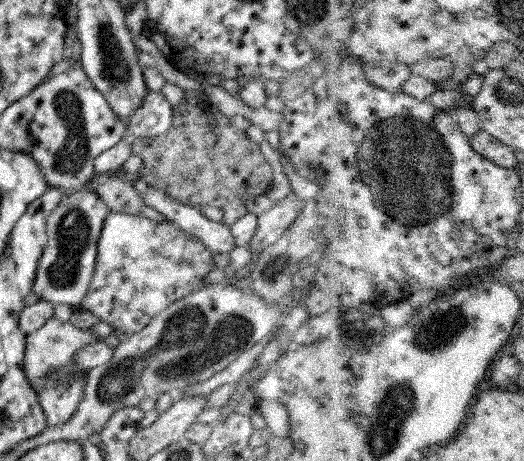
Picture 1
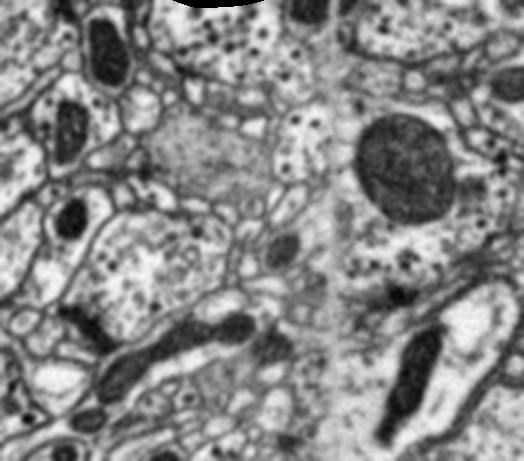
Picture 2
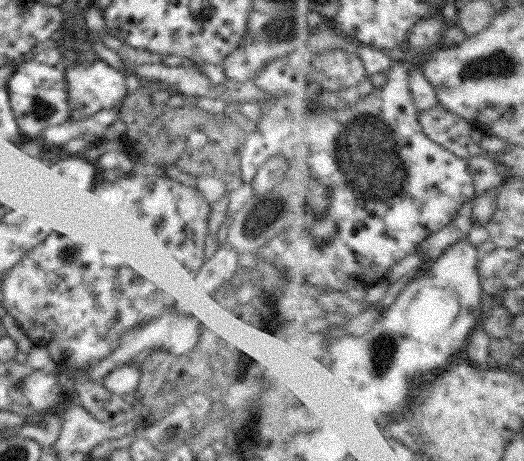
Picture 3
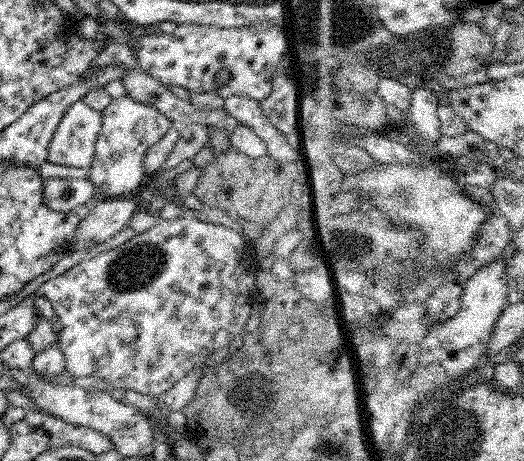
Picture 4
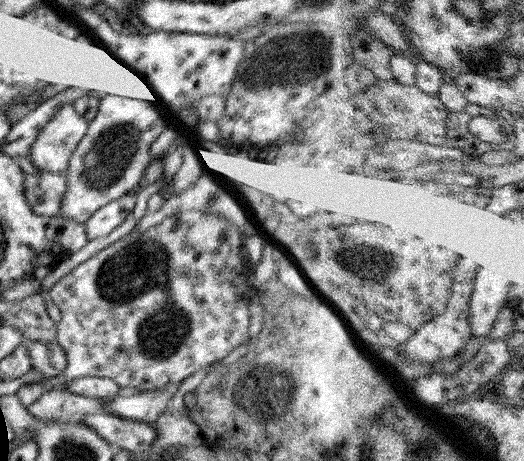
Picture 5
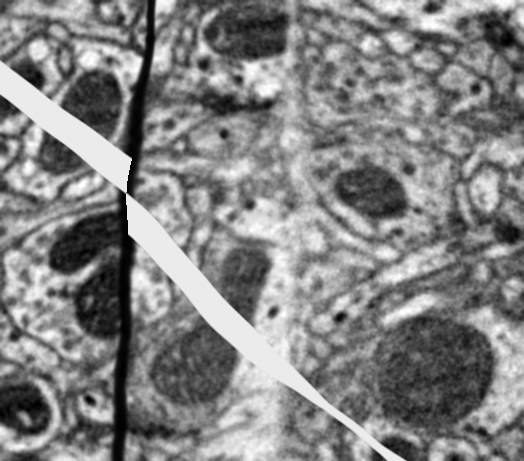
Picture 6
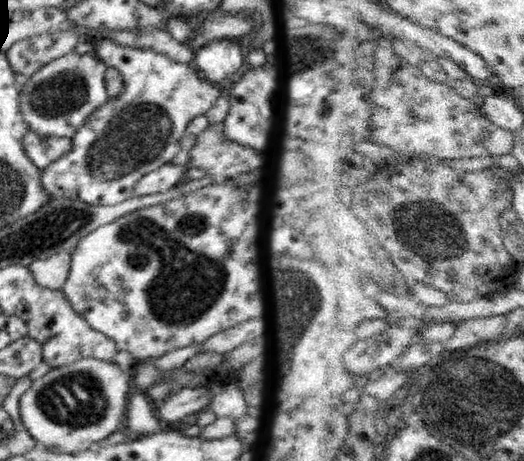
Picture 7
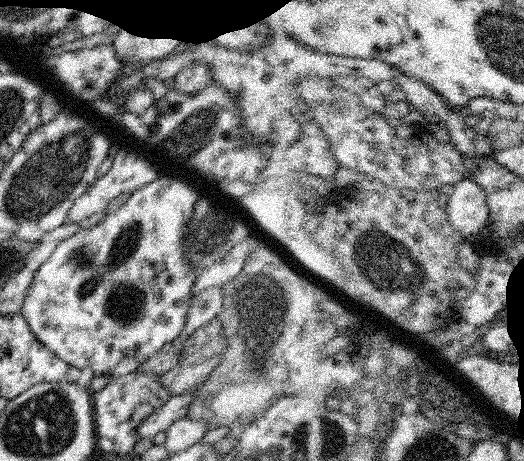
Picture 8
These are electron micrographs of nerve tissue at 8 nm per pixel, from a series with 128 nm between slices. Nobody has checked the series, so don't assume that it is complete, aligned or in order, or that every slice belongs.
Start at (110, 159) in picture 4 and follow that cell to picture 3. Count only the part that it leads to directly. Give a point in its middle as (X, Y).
(95, 86)

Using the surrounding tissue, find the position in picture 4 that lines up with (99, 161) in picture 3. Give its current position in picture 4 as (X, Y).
(138, 205)

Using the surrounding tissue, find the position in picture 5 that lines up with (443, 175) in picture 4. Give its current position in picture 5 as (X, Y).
(452, 151)

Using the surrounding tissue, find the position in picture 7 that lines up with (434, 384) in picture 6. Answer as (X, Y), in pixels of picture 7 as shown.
(465, 414)

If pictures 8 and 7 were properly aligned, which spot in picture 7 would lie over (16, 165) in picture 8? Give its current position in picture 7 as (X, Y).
(87, 136)

